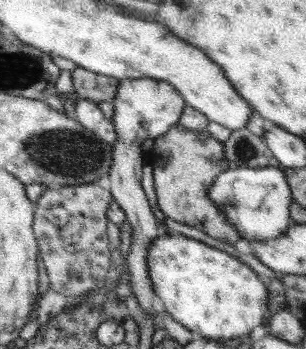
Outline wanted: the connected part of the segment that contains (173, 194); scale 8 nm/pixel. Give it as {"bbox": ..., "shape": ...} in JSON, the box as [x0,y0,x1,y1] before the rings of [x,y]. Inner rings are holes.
{"bbox":[153,124,241,244],"shape":[[[174,124],[164,136],[157,136],[156,152],[158,162],[162,160],[162,170],[153,170],[153,183],[157,204],[166,216],[178,223],[188,224],[213,239],[235,244],[241,240],[237,226],[229,222],[223,211],[208,199],[208,192],[214,178],[228,170],[229,160],[224,154],[224,143],[212,138],[206,129],[202,131],[184,128]],[[182,156],[182,162],[178,162]]]}

